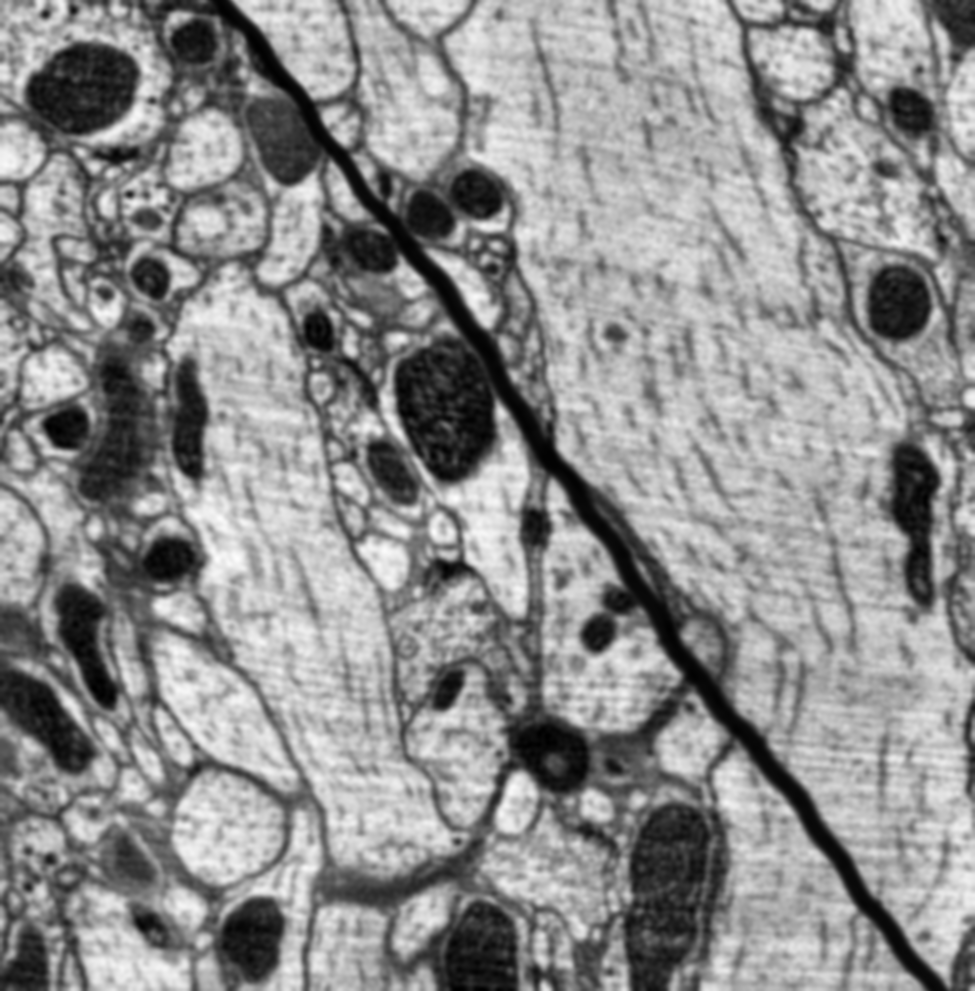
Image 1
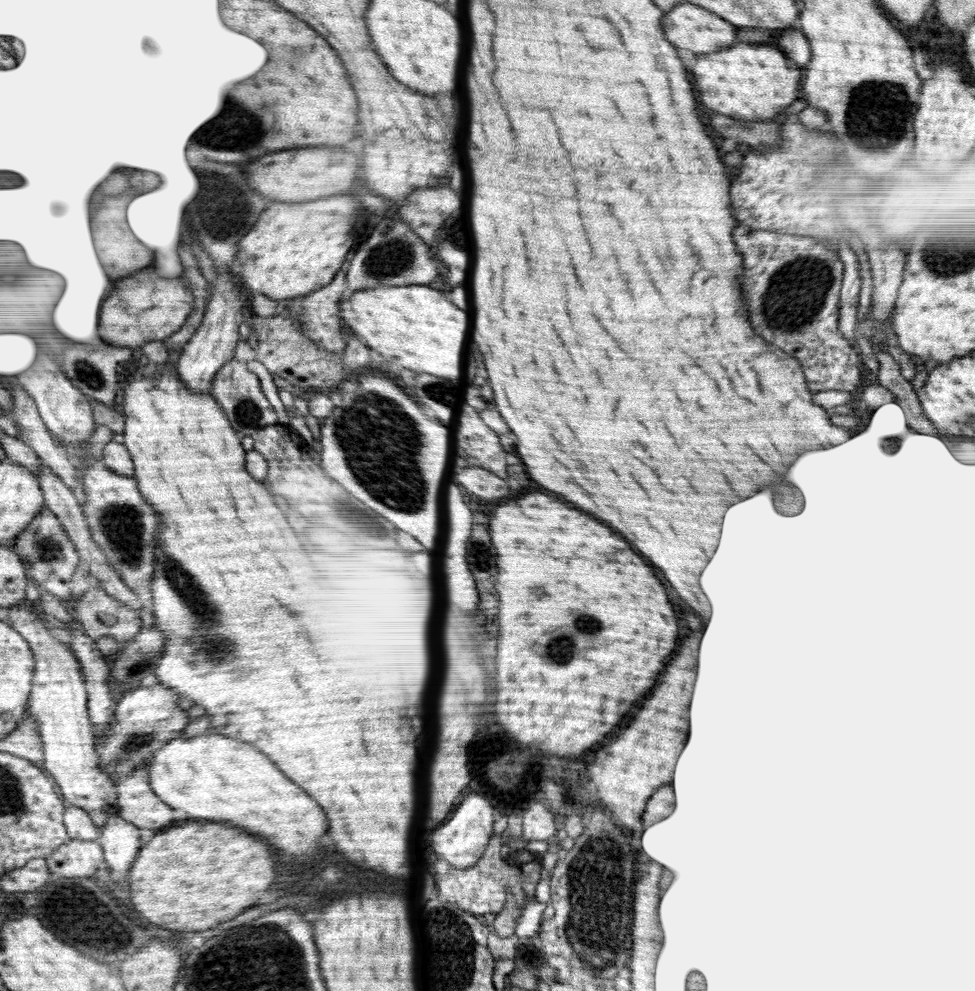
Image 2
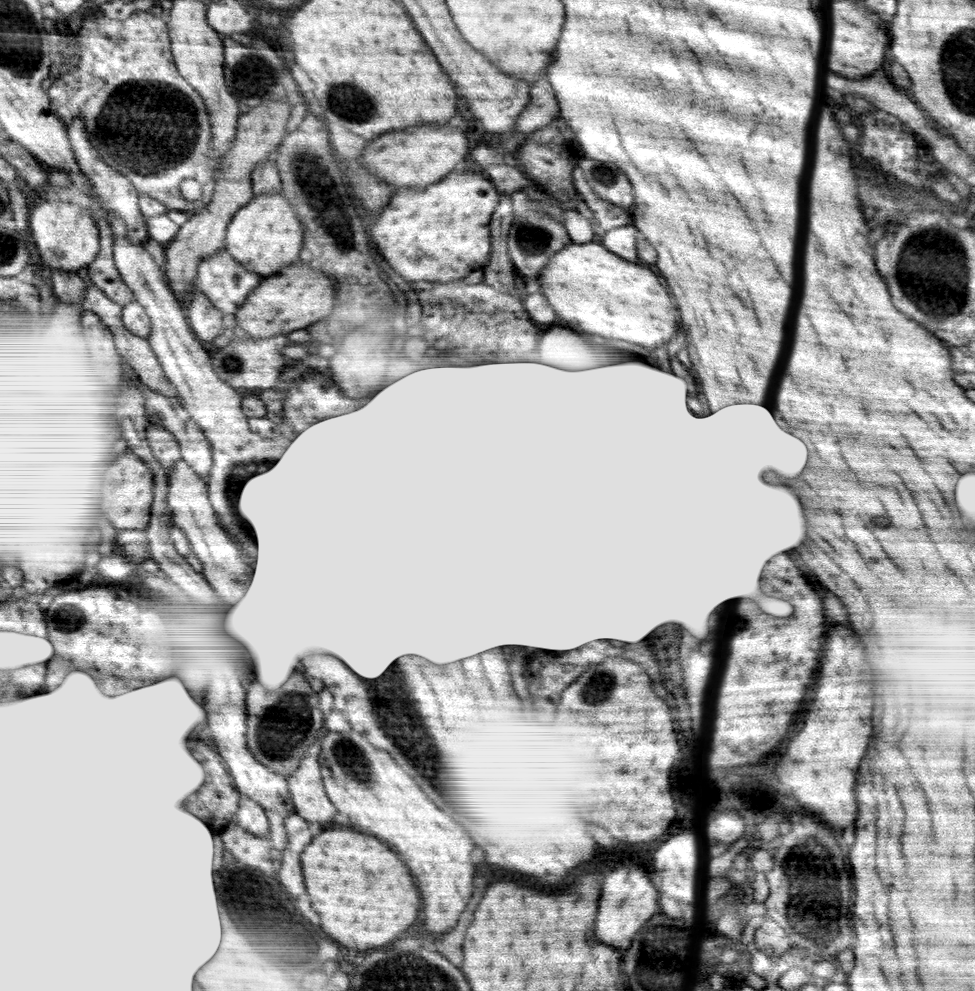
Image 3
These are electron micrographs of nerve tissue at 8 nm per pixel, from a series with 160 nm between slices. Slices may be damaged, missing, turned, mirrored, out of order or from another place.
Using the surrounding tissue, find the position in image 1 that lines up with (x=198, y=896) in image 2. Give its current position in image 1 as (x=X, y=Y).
(x=222, y=858)

